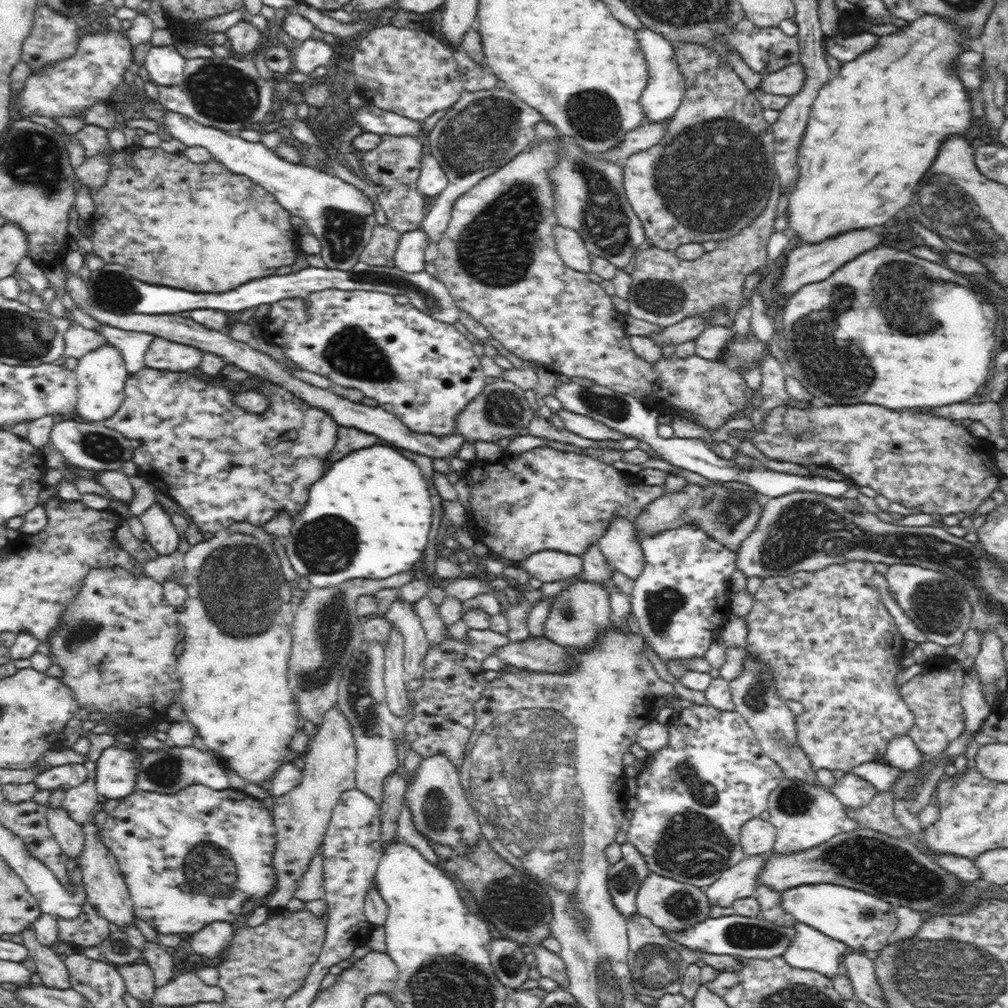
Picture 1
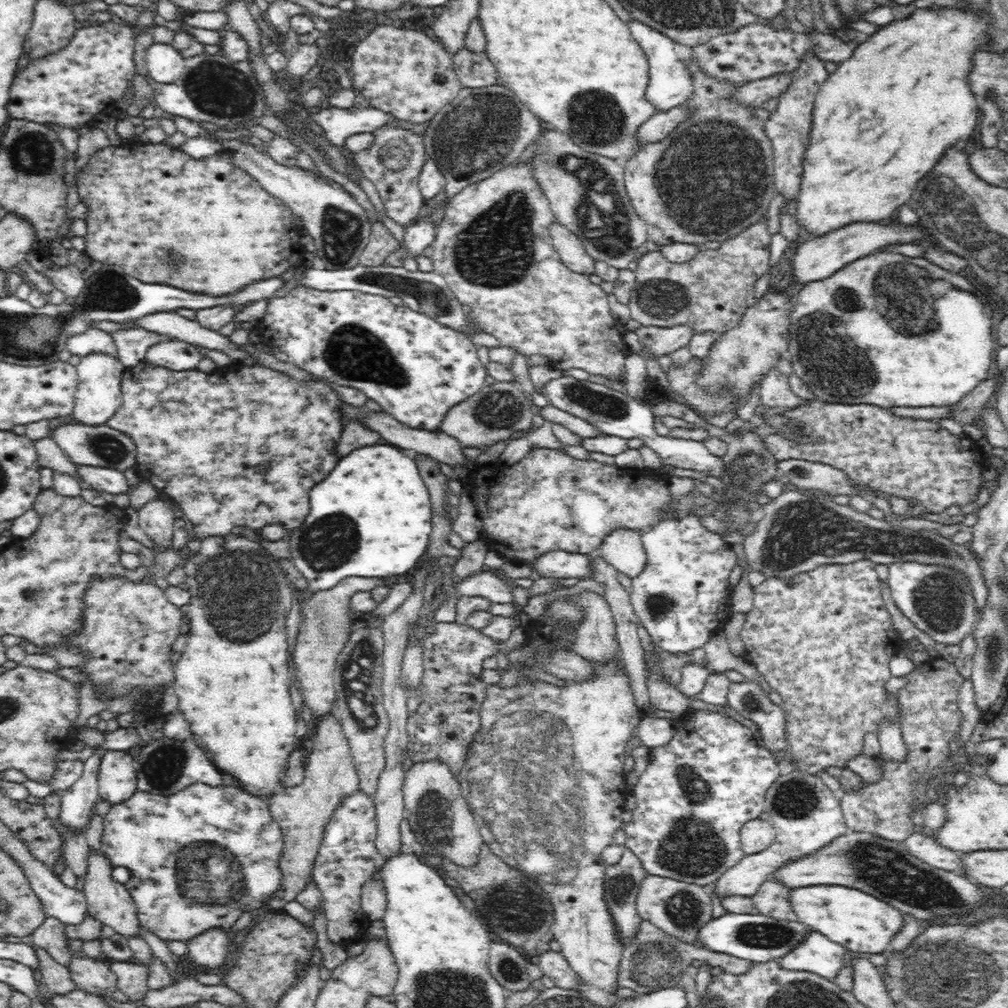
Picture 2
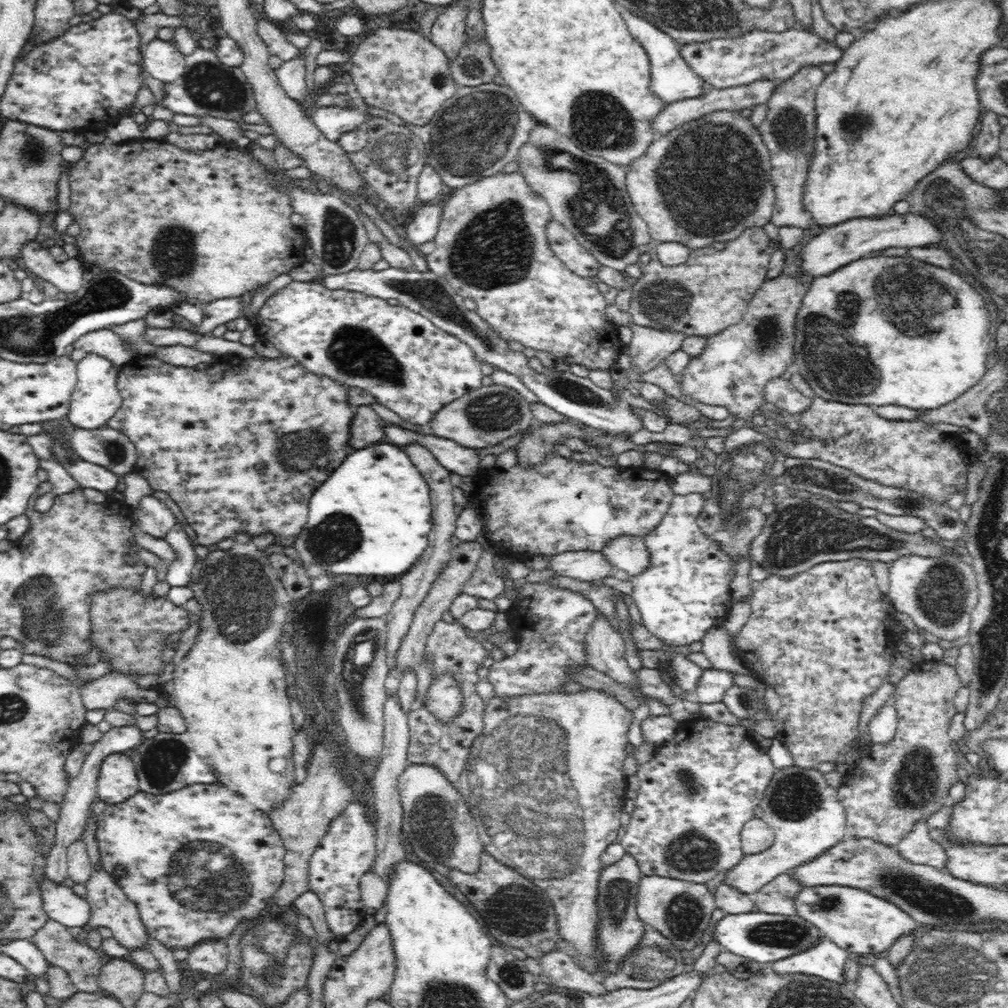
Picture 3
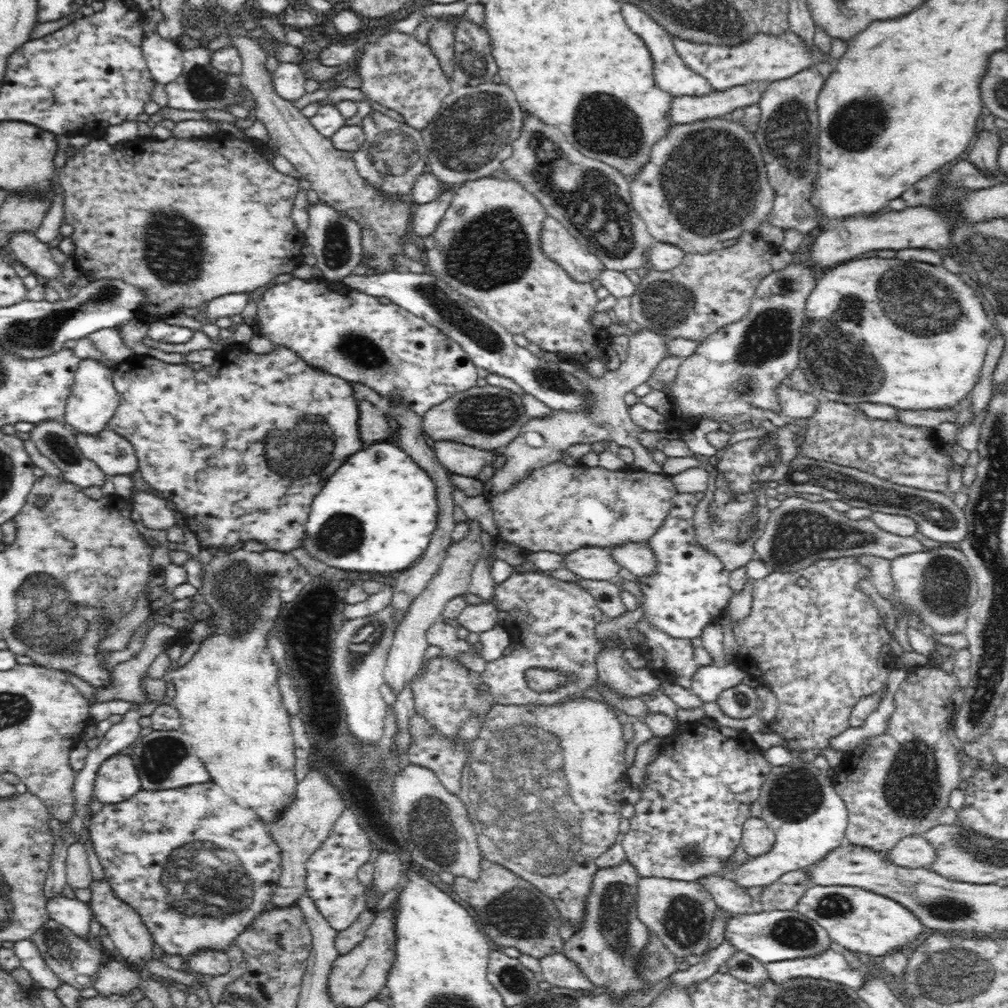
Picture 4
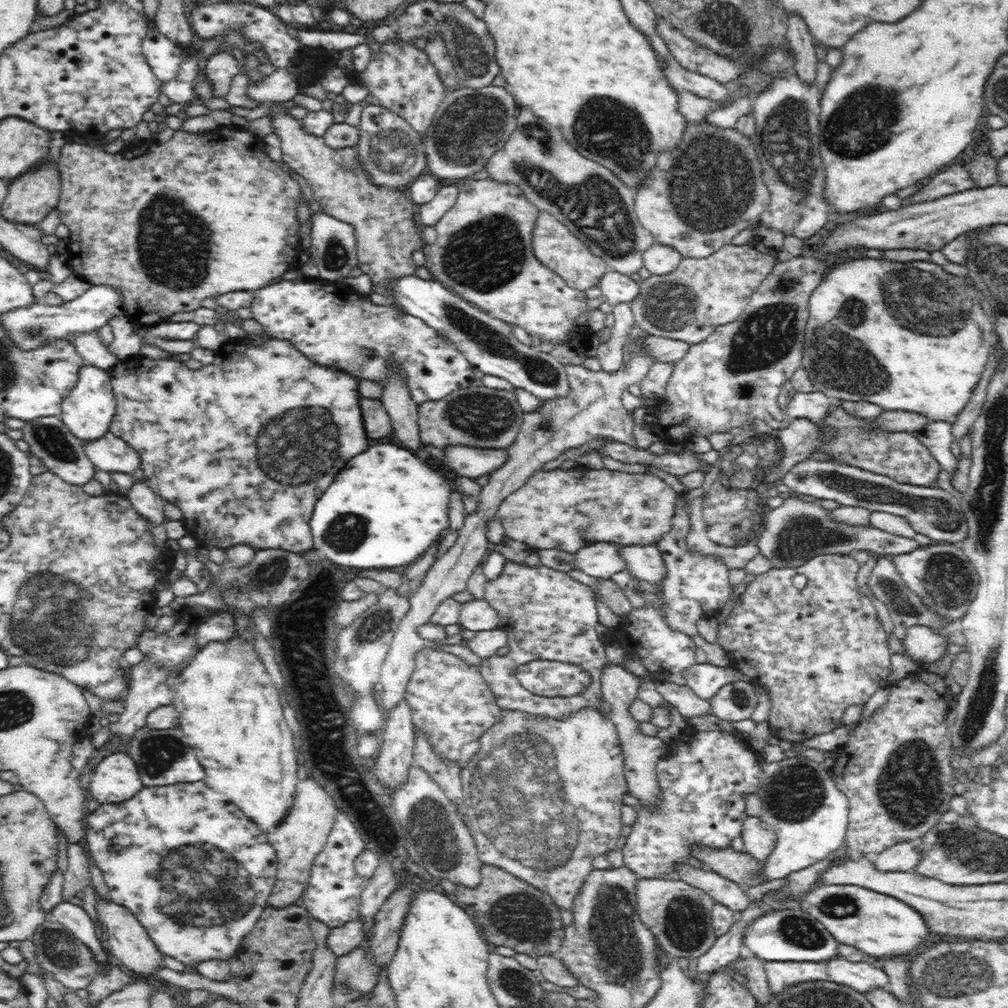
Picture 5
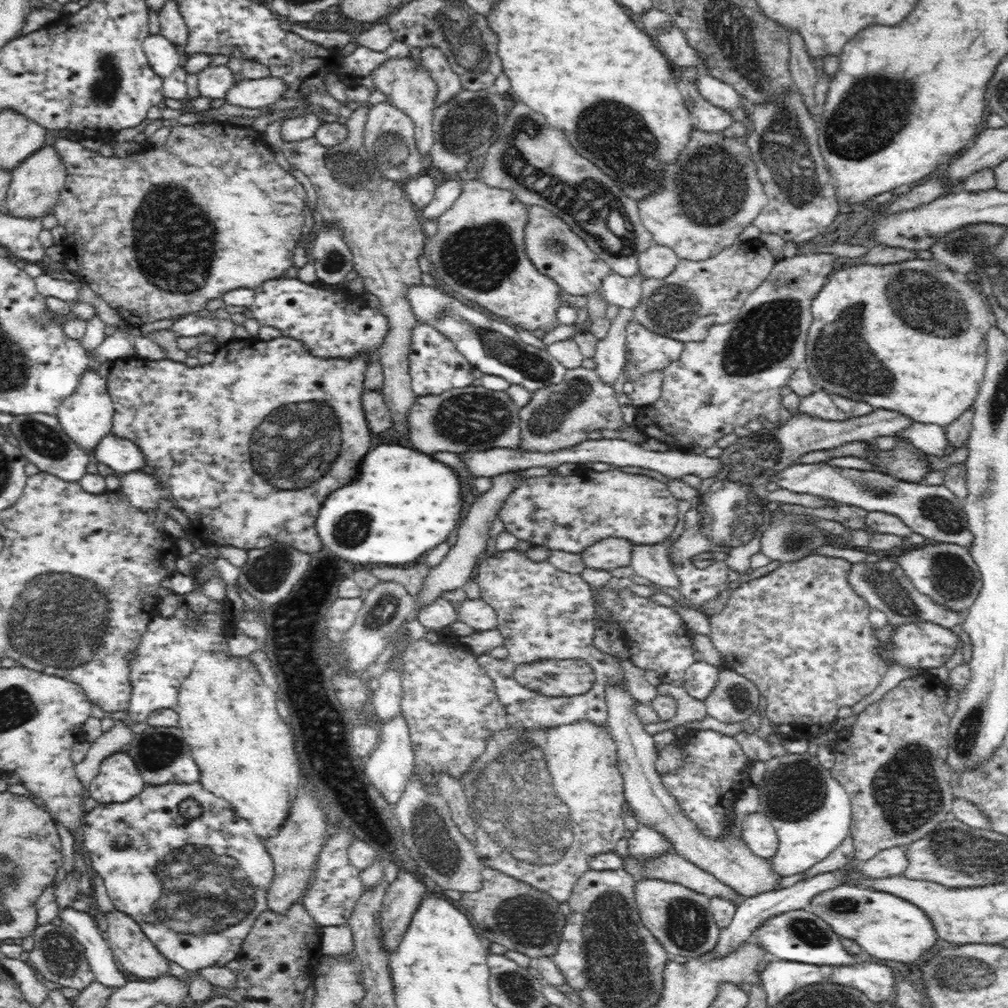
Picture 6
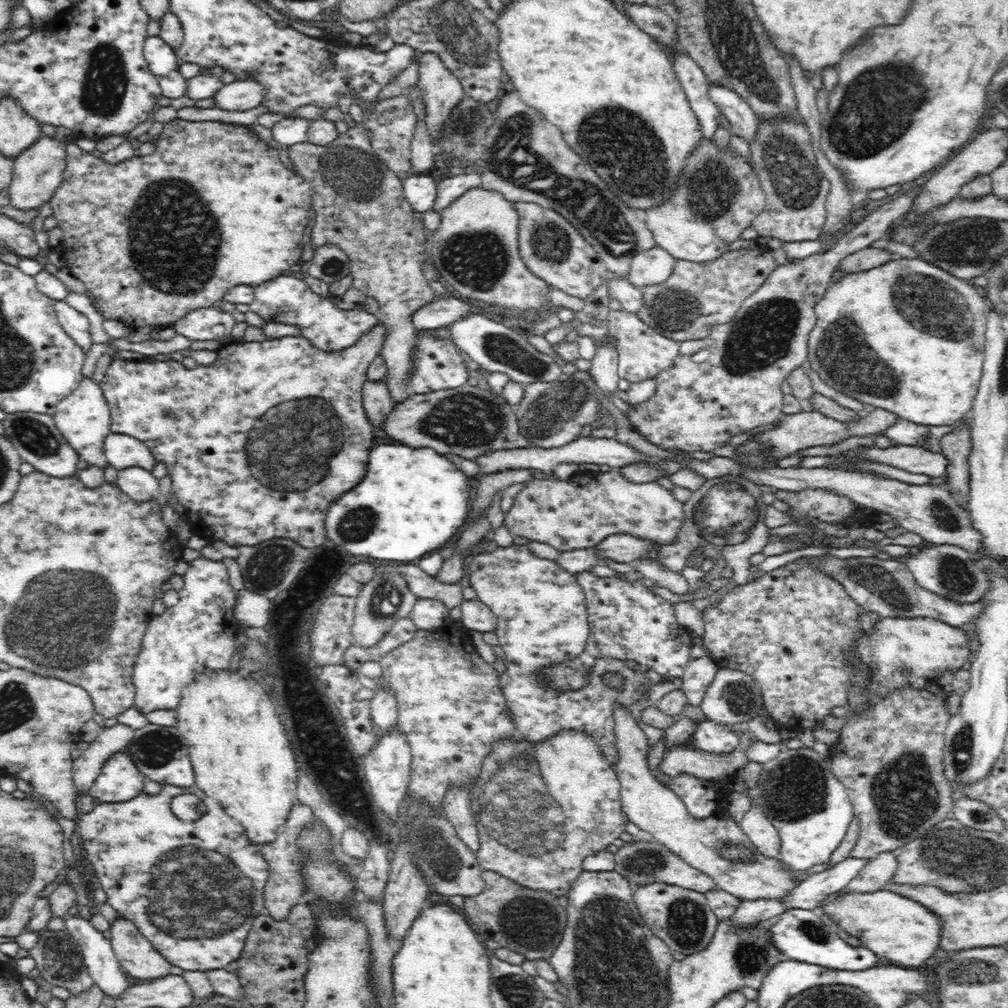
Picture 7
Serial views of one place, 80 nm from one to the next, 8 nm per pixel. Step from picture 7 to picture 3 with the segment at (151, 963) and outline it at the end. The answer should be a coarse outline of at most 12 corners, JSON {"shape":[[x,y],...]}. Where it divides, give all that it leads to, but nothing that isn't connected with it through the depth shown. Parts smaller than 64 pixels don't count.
{"shape":[[100,865],[85,884],[90,905],[85,943],[101,926],[129,952],[147,948],[137,906]]}

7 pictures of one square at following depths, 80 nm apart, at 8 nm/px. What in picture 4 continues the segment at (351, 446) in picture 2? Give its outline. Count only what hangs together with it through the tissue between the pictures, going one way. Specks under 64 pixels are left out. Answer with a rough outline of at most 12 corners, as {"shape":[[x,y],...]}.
{"shape":[[357,401],[362,448],[384,442],[392,429],[383,410]]}

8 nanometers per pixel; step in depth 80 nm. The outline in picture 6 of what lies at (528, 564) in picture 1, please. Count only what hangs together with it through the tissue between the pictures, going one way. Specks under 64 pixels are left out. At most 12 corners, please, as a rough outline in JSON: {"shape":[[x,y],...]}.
{"shape":[[610,537],[582,553],[585,568],[631,564],[634,543]]}

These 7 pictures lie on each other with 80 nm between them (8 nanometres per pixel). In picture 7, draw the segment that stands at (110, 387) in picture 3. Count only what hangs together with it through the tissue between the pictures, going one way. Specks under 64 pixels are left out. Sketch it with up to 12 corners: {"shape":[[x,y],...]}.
{"shape":[[84,377],[52,417],[82,460],[108,465],[111,414],[102,389]]}

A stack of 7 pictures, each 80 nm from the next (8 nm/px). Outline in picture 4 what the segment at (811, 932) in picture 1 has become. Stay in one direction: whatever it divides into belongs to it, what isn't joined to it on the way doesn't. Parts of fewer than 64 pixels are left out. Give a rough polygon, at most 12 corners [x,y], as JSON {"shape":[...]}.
{"shape":[[841,949],[764,963],[772,982],[822,978],[858,990],[870,972]]}

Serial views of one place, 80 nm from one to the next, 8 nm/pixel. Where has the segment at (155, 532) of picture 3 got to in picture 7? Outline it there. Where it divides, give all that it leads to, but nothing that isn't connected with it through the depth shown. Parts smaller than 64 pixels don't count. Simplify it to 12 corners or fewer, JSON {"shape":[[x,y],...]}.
{"shape":[[140,467],[117,470],[134,501],[156,499],[158,479]]}

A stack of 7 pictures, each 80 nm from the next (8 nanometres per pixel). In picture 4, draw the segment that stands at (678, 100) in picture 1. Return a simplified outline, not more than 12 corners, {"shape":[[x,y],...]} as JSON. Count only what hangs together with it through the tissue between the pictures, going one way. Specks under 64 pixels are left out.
{"shape":[[632,3],[621,13],[654,61],[655,82],[673,98],[715,89],[684,64],[671,35]]}

